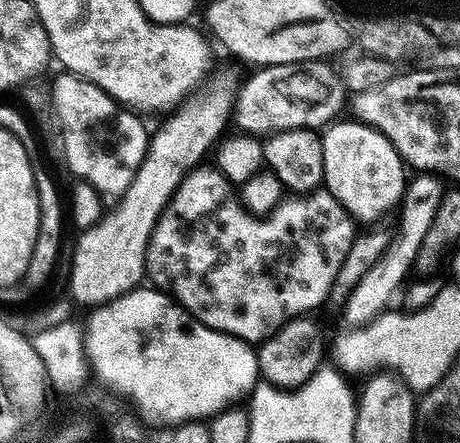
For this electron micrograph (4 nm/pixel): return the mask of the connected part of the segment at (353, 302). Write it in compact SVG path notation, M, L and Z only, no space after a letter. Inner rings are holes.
M420 174L415 177L417 180L409 179L404 190L404 199L398 209L400 225L396 228L394 235L388 241L388 249L381 254L377 260L366 270L366 278L358 282L348 299L348 303L342 309L342 315L349 320L349 325L359 326L368 323L373 317L379 315L389 307L392 295L401 291L404 279L408 271L413 271L416 263L416 255L423 242L424 236L434 218L435 210L440 206L442 189L441 181L432 174Z

